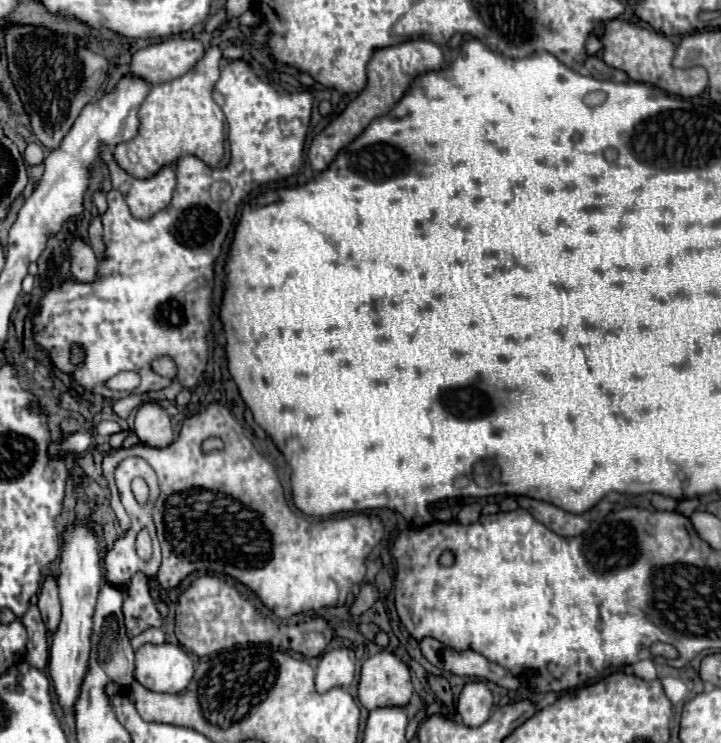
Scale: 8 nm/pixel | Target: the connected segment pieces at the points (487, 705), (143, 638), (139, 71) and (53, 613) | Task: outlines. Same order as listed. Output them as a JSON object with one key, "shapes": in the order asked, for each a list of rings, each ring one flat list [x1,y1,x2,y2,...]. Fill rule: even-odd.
{"shapes":[[[470,681,464,685,458,701,458,717,470,727,482,725,492,711,492,693,482,681]],[[148,627,146,631,142,631,138,637,132,639,132,647,138,649,140,645,144,643,154,643,154,645,160,645,164,643,164,631,162,629,156,629,156,627]],[[168,39,156,45,150,45,146,49,140,49,130,63,130,71,134,75,142,75,148,83,156,85,156,83,164,83,164,81,172,81,184,73,188,73,202,57,204,57,204,45,198,39]],[[46,575,40,591,40,601,38,601,40,613,44,623,48,625,50,631,56,631,60,623,60,599,58,599,58,585,52,575]]]}

